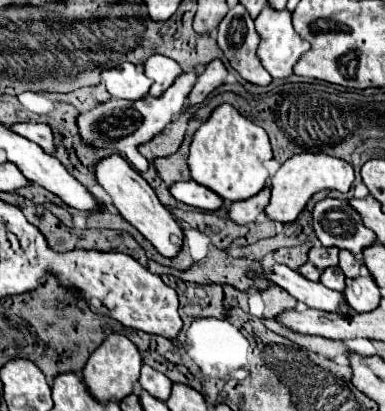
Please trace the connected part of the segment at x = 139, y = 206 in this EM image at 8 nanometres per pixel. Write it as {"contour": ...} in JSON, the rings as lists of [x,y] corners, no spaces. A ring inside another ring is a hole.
{"contour":[[[111,154],[107,158],[101,158],[95,164],[95,178],[103,186],[103,190],[111,196],[115,208],[129,224],[133,224],[163,256],[167,256],[167,258],[177,256],[177,252],[183,244],[183,230],[173,220],[171,212],[157,200],[149,182],[123,156]]]}

